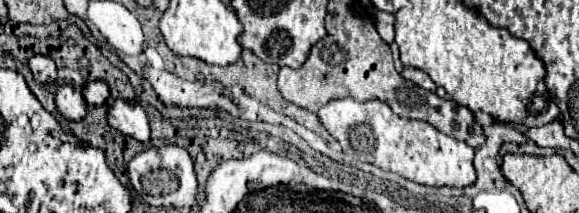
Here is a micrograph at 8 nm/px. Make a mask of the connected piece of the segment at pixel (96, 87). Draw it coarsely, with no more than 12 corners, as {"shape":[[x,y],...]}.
{"shape":[[94,80],[84,86],[84,98],[102,106],[110,96],[106,82]]}

